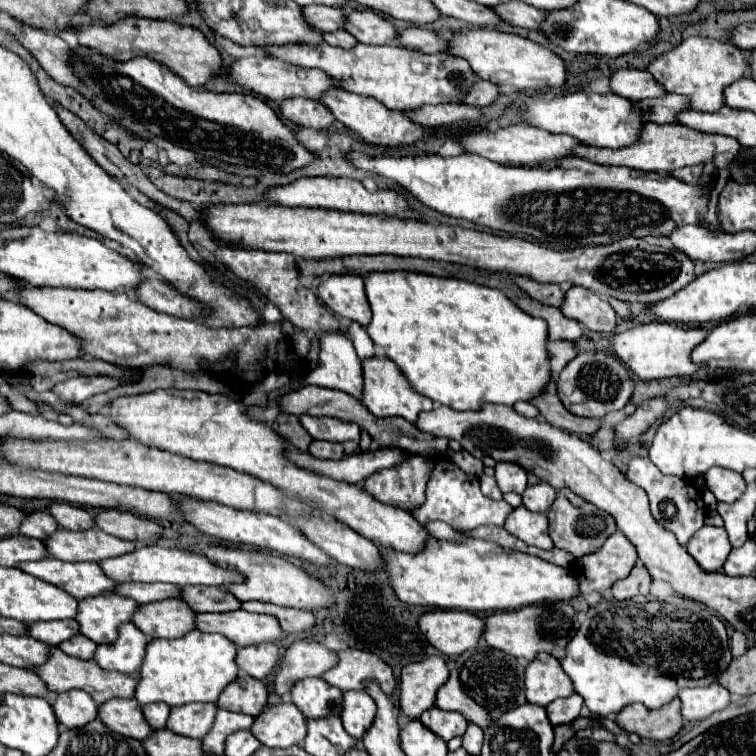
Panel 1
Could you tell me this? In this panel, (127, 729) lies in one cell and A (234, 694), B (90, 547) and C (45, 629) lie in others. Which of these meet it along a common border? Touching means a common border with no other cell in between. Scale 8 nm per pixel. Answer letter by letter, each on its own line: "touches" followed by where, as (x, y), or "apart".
A: apart
B: apart
C: apart

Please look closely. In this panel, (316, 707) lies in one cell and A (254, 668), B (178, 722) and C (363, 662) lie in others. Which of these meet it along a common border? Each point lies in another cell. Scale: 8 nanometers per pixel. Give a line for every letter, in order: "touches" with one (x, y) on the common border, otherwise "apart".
A: apart
B: apart
C: touches (331, 684)

